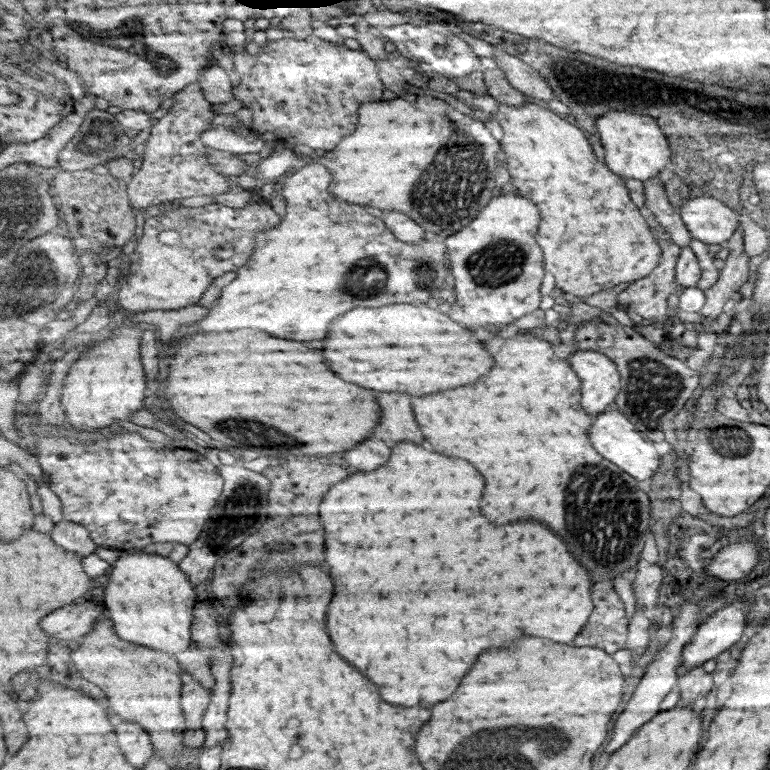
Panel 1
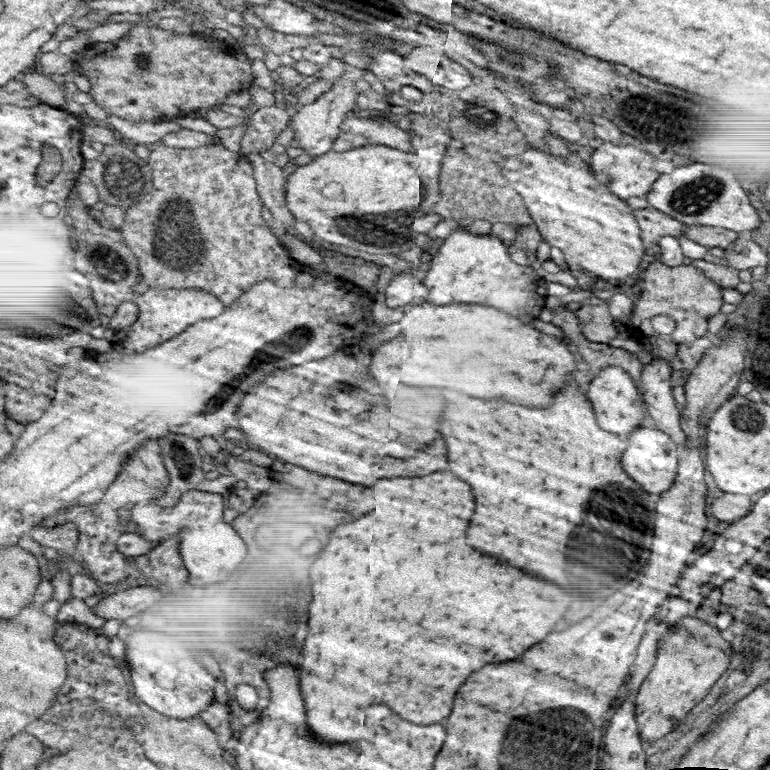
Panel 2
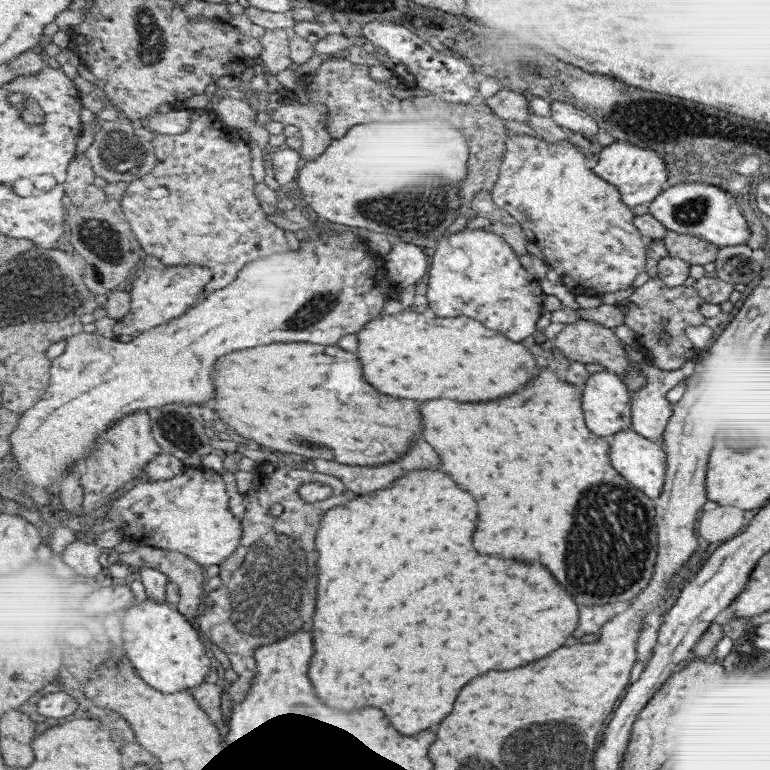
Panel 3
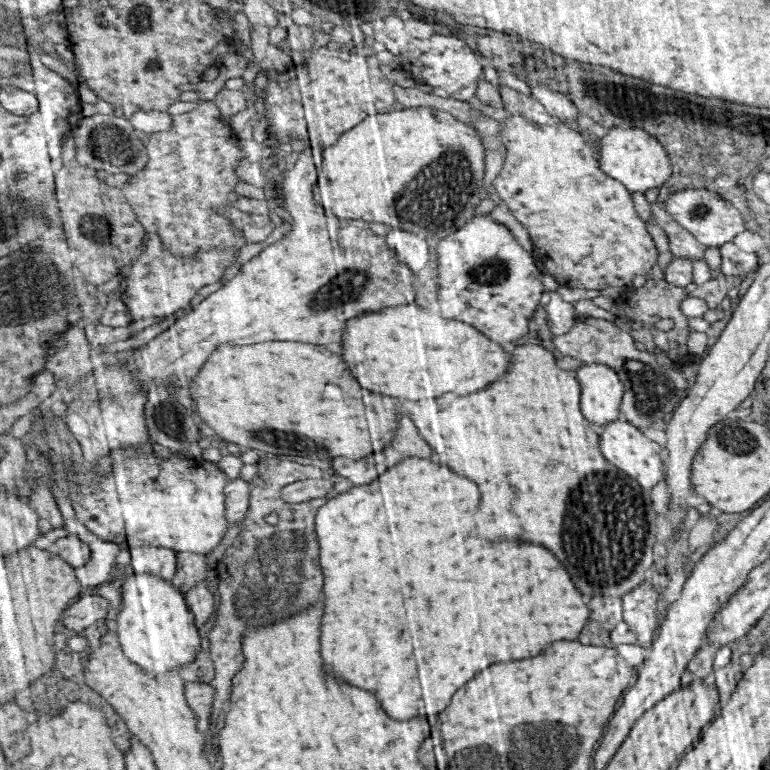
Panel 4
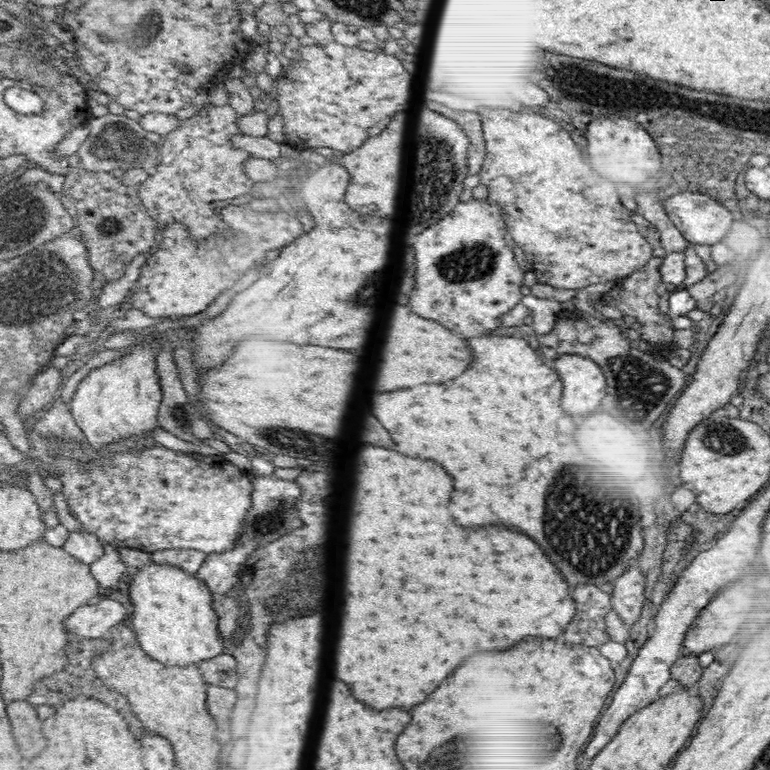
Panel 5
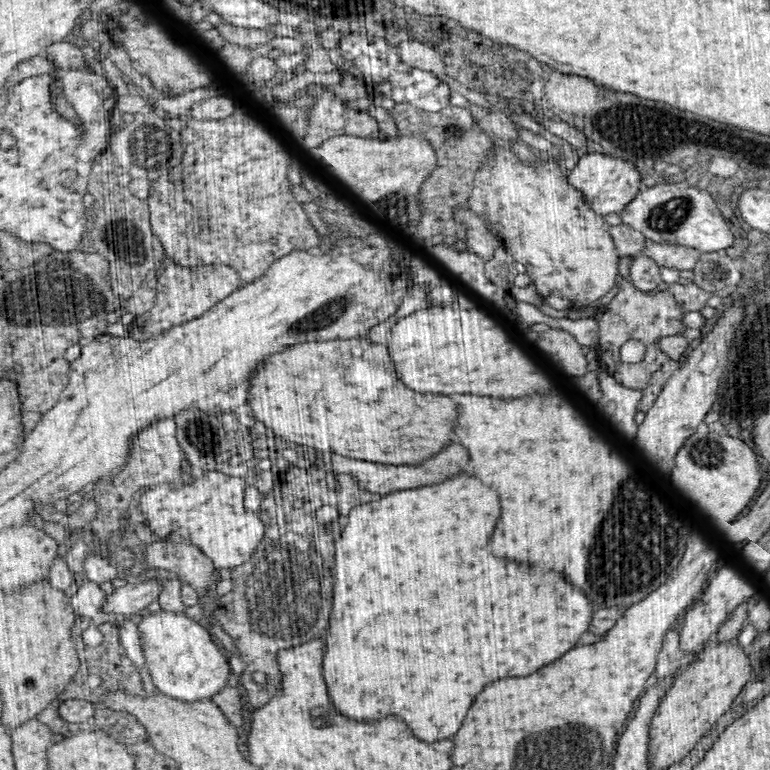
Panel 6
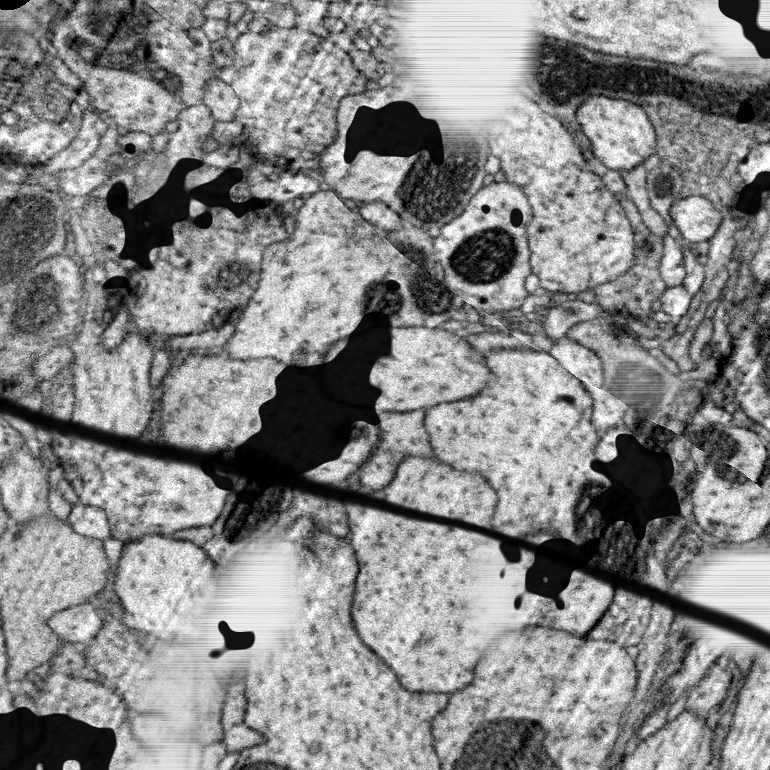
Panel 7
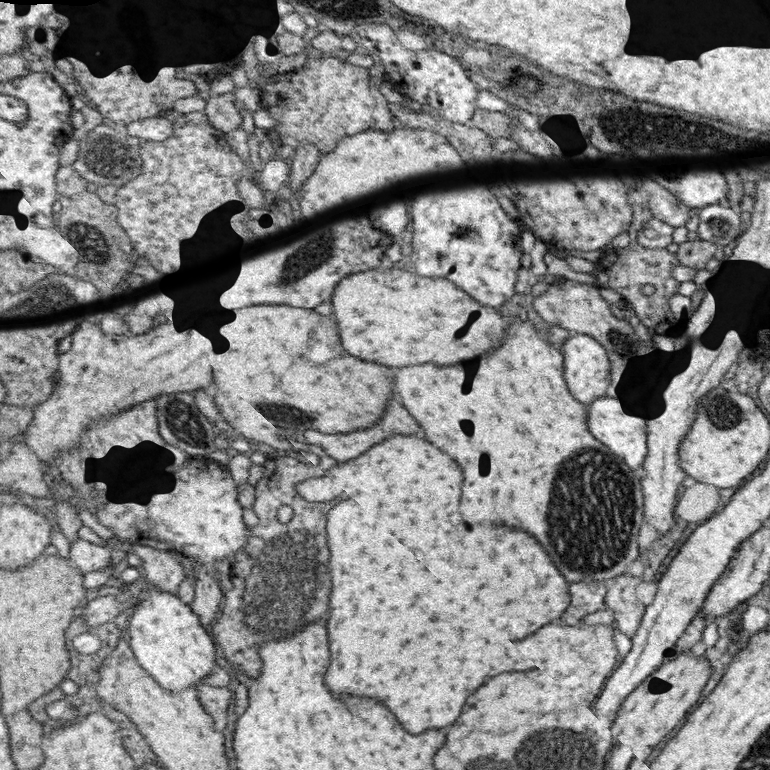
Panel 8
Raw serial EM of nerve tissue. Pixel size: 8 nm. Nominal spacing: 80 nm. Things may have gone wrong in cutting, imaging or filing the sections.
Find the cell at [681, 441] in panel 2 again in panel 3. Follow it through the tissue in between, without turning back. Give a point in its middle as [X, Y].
[652, 412]

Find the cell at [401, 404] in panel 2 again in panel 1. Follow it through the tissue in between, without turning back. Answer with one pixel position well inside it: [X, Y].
[274, 397]

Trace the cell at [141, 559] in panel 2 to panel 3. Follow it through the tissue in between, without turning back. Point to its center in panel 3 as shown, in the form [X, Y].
[184, 571]

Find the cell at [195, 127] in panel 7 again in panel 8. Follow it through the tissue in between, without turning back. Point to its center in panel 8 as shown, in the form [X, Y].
[186, 213]

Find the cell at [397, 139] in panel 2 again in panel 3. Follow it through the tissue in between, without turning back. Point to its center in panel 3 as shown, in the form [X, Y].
[353, 98]

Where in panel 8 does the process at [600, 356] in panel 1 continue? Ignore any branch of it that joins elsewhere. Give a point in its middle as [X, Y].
[588, 371]

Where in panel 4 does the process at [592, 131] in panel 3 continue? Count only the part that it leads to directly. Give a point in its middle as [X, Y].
[564, 109]

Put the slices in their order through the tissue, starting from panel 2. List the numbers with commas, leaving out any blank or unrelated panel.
2, 6, 3, 8, 4, 5, 1, 7

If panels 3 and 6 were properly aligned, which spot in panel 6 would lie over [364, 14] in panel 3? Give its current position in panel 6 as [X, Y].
[339, 21]

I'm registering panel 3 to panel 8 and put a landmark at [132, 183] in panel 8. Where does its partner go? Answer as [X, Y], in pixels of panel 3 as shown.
[140, 174]

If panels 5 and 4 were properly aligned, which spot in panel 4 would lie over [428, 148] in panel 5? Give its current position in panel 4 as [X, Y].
[455, 152]

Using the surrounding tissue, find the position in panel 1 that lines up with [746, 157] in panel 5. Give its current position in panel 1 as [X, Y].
[754, 158]

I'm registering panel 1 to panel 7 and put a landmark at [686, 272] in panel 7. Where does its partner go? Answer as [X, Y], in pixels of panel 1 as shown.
[703, 272]

